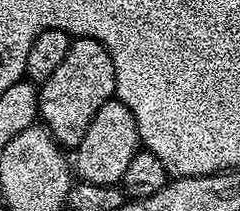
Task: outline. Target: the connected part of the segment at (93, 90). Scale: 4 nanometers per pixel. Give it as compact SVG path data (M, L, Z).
M75 37L71 40L68 47L68 55L64 55L64 63L48 75L46 81L41 82L38 90L38 116L41 124L50 130L50 134L57 139L58 144L67 151L77 150L80 139L88 135L88 123L92 123L96 111L104 107L115 96L114 88L116 87L116 71L112 63L112 55L96 39L87 37Z

